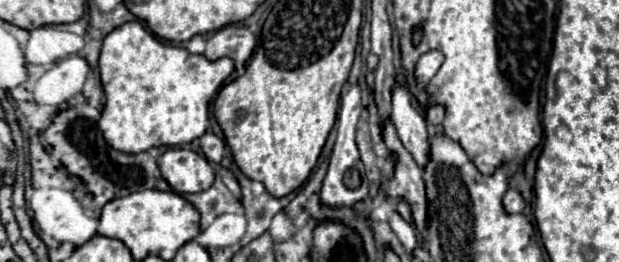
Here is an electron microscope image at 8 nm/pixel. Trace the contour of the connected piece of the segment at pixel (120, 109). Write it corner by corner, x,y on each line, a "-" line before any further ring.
135,20
115,28
111,34
105,36
101,56
99,56
99,70
103,70
103,90
107,96
103,116
99,120
99,128
115,150
127,154
139,154
153,146
181,146
189,144
195,138
203,136
209,128
209,102
219,92
225,78
233,72
235,62
231,58
207,60
203,54
191,54
187,48
169,46
157,40
145,26

